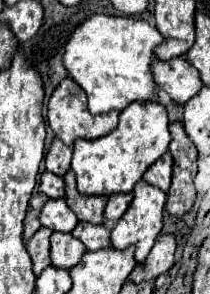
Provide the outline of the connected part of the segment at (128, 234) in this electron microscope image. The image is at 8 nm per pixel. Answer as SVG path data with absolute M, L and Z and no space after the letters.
M139 181L133 189L133 201L129 209L123 213L123 217L117 221L115 229L111 231L111 245L115 249L125 249L129 245L135 245L135 261L143 263L161 231L165 201L167 201L167 193L163 193L155 185L145 185L145 181Z

